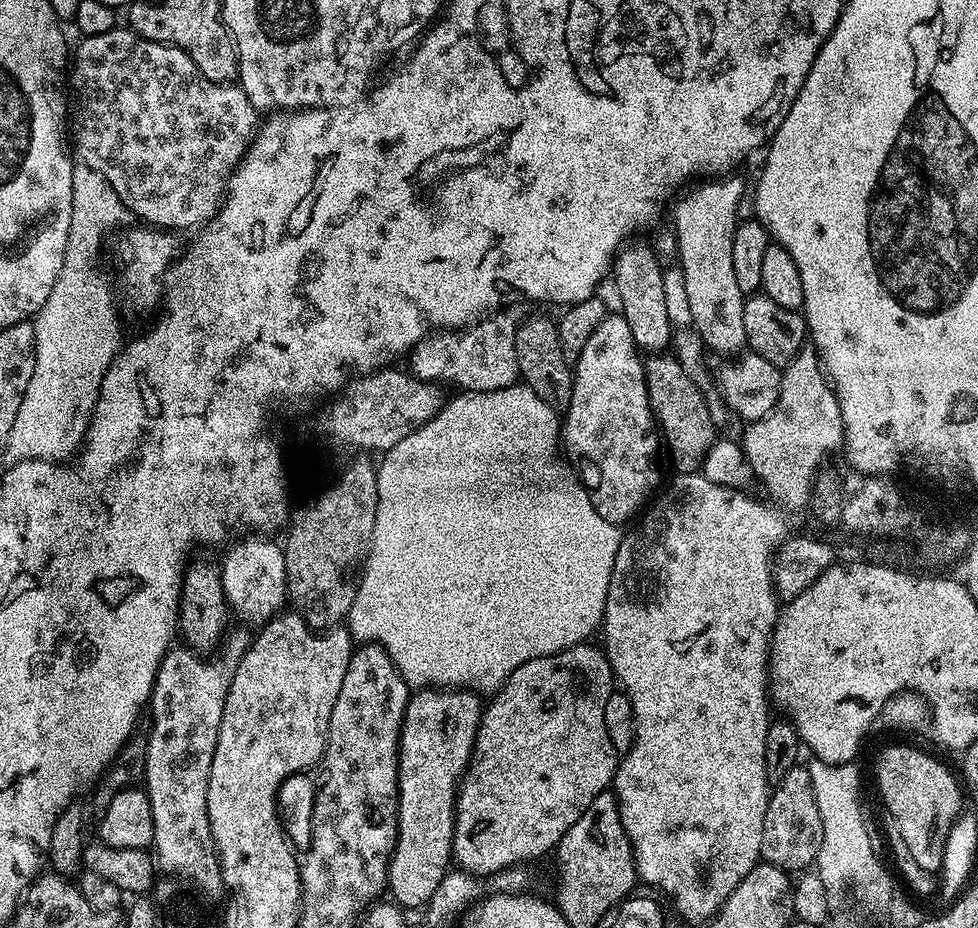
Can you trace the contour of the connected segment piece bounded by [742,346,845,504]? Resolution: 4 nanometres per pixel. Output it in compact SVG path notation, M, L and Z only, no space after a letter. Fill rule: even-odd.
M805 346L801 348L800 353L789 362L783 369L782 375L780 377L780 397L775 406L768 411L767 414L763 416L761 420L753 420L747 425L748 428L744 432L744 440L742 439L742 451L748 461L749 466L751 466L755 479L757 481L761 480L774 495L780 500L785 500L788 504L800 504L809 499L813 480L816 479L818 473L821 471L824 459L827 458L828 452L832 452L836 447L843 445L845 443L844 439L844 423L842 422L842 414L840 413L840 404L836 401L836 393L821 365L819 355L811 347Z

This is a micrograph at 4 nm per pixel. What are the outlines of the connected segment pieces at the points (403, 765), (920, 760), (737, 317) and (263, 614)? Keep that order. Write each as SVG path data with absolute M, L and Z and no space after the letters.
M422 688L408 697L400 727L400 798L396 849L388 864L391 899L401 909L423 909L450 871L456 793L472 758L482 700L467 690Z
M892 744L876 760L876 788L896 823L895 831L900 832L912 859L925 874L941 871L947 838L962 813L958 776L957 780L942 761L908 744Z
M729 174L711 182L697 183L688 191L675 201L671 212L676 219L676 252L680 255L680 272L684 275L684 300L692 319L689 321L709 353L717 352L724 356L720 358L732 358L743 353L748 343L746 326L742 322L746 293L738 290L730 255L744 184L736 174Z
M260 534L252 535L256 536L248 536L237 544L227 545L228 553L225 554L224 564L221 563L219 569L224 596L235 619L237 616L248 624L263 626L275 616L281 615L285 607L283 604L288 600L288 575L284 565L283 547L272 540L263 540Z

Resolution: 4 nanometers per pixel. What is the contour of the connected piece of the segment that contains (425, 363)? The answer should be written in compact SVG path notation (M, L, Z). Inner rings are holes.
M508 306L467 330L444 330L421 340L410 353L411 375L444 386L453 384L456 390L466 392L489 392L517 383L520 371L516 357L516 335L526 316L520 308L523 307Z

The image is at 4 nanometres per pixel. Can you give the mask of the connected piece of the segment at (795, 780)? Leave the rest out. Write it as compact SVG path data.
M797 766L771 789L762 826L760 859L786 873L800 874L815 865L821 846L822 814L818 812L818 798L814 796L807 767Z

